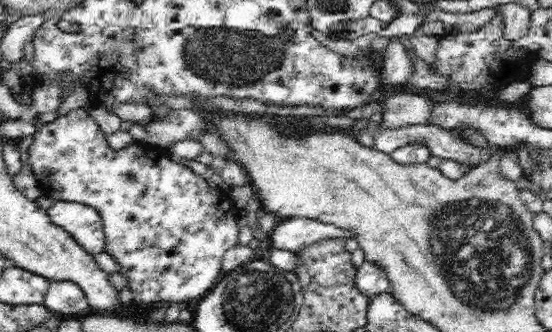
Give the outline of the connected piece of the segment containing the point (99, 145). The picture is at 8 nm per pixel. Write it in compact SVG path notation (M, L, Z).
M71 109L67 115L61 115L52 123L45 125L33 135L33 140L28 148L29 165L32 167L33 175L37 178L39 193L41 196L51 199L65 201L78 201L92 205L99 210L103 217L102 225L104 228L104 247L103 251L109 253L117 262L117 269L121 275L127 278L127 286L133 293L131 307L151 311L158 308L162 303L181 303L181 301L193 301L193 299L203 299L217 284L219 277L224 275L223 258L228 249L234 248L238 244L239 233L239 211L241 208L234 204L229 192L218 192L207 184L205 178L194 173L191 168L175 163L171 159L171 153L166 148L161 149L151 143L139 143L133 141L132 145L127 145L124 149L113 150L107 142L106 134L101 131L97 123L83 109Z

